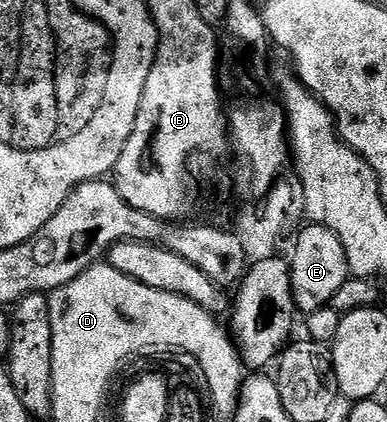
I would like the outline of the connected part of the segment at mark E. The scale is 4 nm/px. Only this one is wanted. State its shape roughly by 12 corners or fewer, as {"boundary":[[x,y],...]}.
{"boundary":[[306,225],[288,262],[304,315],[351,278],[332,229]]}

